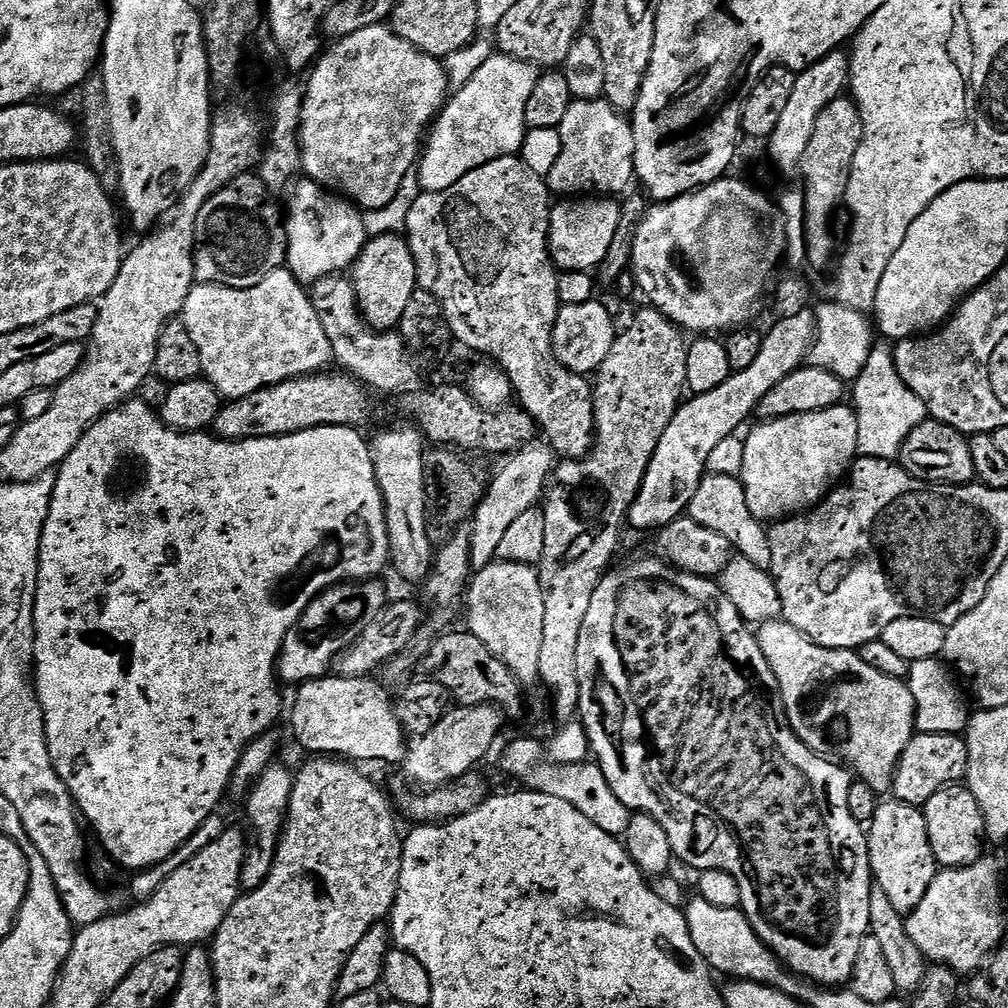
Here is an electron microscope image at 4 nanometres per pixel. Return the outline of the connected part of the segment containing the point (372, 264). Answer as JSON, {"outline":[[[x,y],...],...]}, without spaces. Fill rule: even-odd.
{"outline":[[[395,232],[374,236],[365,244],[350,272],[364,321],[377,332],[399,329],[402,313],[418,290],[416,263],[407,239]]]}

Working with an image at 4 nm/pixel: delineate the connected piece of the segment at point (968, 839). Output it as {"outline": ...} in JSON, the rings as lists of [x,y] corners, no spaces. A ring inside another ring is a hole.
{"outline":[[[949,786],[938,790],[938,794],[934,794],[934,798],[927,800],[922,807],[934,858],[941,869],[970,866],[982,859],[986,845],[984,815],[978,806],[978,798],[974,798],[967,786]]]}

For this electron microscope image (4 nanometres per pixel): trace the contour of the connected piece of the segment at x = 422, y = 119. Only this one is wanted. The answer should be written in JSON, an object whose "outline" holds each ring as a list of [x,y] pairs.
{"outline":[[[387,23],[341,36],[333,44],[336,45],[315,61],[308,88],[303,89],[304,105],[300,115],[302,172],[307,179],[315,180],[361,209],[373,212],[394,199],[398,186],[402,186],[402,178],[413,171],[422,151],[422,141],[449,99],[448,73],[437,57],[410,46],[410,42],[392,31]]]}

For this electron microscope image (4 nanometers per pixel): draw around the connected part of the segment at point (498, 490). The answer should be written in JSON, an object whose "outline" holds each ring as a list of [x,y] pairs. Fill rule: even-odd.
{"outline":[[[533,442],[513,452],[500,468],[500,473],[487,485],[484,497],[470,524],[471,562],[475,571],[483,569],[497,559],[499,543],[507,529],[526,510],[537,507],[546,492],[546,485],[554,471],[554,451],[547,442]],[[541,443],[541,444],[540,444]]]}

